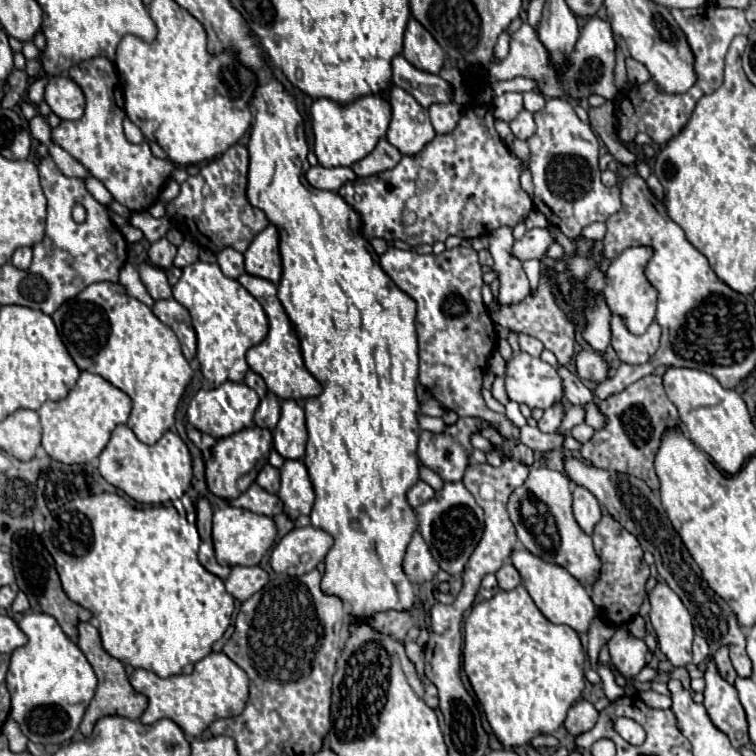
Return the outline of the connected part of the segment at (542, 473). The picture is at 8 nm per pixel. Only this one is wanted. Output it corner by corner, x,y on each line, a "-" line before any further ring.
531,467
523,487
513,491
507,511
517,529
521,545
529,553
567,569
583,587
593,587
599,581
601,559
595,553
591,537
577,527
577,521
571,513
571,481
565,475
547,467

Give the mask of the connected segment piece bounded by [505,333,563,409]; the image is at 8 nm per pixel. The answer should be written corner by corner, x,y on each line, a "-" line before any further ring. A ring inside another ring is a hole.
511,333
509,343
513,347
513,355
507,361
507,373
505,373
505,391
507,391
509,399
515,401
515,403
525,403
531,409
533,407
547,409
555,401
559,401
561,395
563,395
563,385
561,385
561,377
559,377
557,369
551,367
549,363
541,361
539,357
531,357
529,353
521,351
521,347
517,345
517,335
515,333

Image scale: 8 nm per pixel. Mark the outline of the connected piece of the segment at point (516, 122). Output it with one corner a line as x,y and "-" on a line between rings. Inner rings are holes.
521,111
511,123
509,123
509,127
511,127
511,131
513,131
513,135
517,137
517,139
529,139
531,135
533,135
533,131
535,131
535,121
533,121
533,115
529,113
529,111

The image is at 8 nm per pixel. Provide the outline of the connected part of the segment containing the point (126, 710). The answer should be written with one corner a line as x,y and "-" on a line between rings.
87,621
87,623
79,623
77,629
79,629
77,645
79,645
79,649
85,653
87,661
91,663
91,667
93,667
97,679
99,679
95,697
91,699
91,703
89,703
89,707
87,707
87,711
85,711
85,717
83,717
83,721
81,721
81,727
79,727
81,733
87,737
87,735
93,731
95,721
101,719
101,717
107,717
107,715
119,715
119,717
127,717
127,719
139,719
141,713
143,713
145,707
147,707
147,699
145,699
145,695
137,693
137,691
129,685
123,663
121,663
119,659
111,657
111,655
103,649
99,631
97,631
89,621

